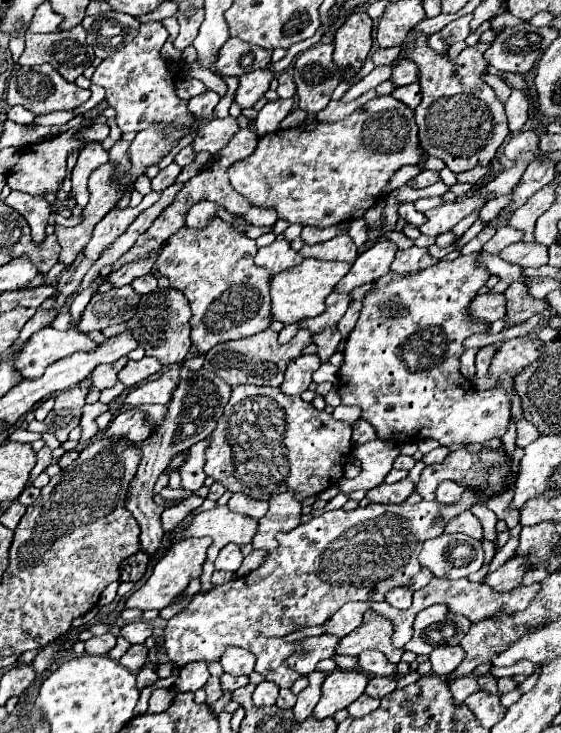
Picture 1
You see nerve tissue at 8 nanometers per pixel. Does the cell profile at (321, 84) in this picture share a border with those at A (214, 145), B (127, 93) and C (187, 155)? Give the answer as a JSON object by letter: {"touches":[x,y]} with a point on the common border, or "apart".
{"A":"apart","B":"apart","C":"apart"}

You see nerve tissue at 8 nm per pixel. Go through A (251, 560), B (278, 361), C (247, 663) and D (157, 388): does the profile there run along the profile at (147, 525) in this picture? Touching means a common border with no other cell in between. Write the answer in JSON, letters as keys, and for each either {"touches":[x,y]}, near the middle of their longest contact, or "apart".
{"A":"apart","B":{"touches":[216,377]},"C":"apart","D":{"touches":[175,386]}}

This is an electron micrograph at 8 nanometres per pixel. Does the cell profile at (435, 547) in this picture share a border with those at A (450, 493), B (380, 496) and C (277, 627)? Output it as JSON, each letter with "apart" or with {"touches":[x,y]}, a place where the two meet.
{"A":"apart","B":"apart","C":{"touches":[421,549]}}

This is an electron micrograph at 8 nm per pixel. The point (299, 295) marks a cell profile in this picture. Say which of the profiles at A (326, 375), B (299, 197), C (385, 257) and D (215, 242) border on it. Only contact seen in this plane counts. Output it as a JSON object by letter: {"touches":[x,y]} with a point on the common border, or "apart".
{"A":"apart","B":"apart","C":{"touches":[342,277]},"D":{"touches":[270,298]}}

